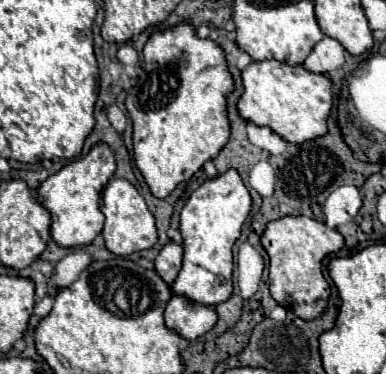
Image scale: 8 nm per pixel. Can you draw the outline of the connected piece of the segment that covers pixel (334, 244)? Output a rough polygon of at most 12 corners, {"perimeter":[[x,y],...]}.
{"perimeter":[[311,217],[267,223],[273,299],[301,319],[325,311],[321,261],[343,235]]}

